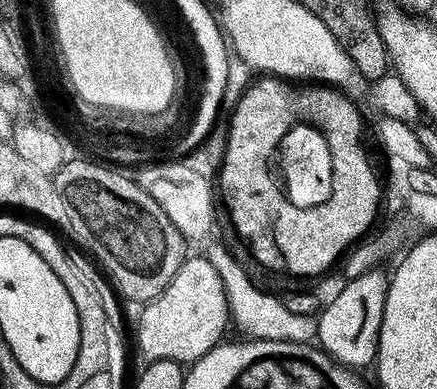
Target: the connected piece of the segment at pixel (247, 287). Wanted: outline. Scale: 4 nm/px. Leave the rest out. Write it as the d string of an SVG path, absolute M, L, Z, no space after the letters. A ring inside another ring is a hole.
M215 245L205 253L211 266L218 271L223 280L223 290L227 292L227 308L233 325L240 329L240 334L261 341L296 341L302 345L316 340L316 318L312 315L293 315L282 300L263 289L258 289L251 282L243 265L223 245Z

